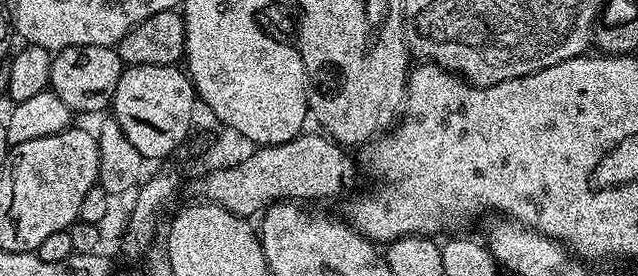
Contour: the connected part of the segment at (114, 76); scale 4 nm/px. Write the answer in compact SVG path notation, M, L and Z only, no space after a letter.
M84 44L57 51L50 59L50 85L64 104L68 104L71 112L78 110L82 114L94 114L111 105L114 101L116 84L120 84L120 76L124 63L120 60L117 49L112 46Z

